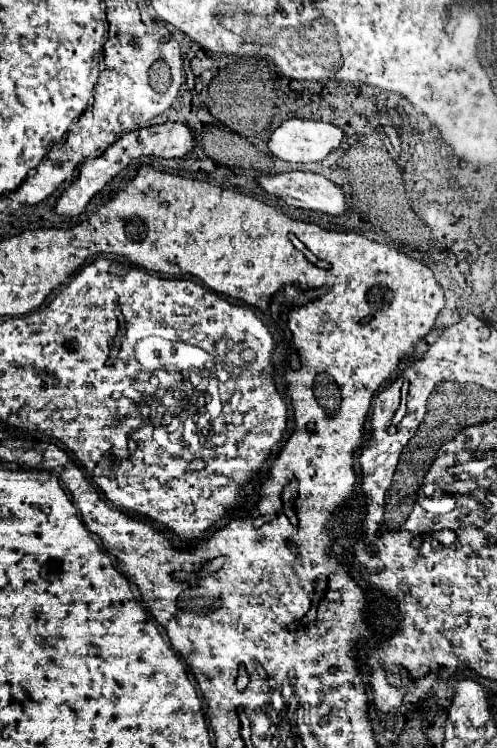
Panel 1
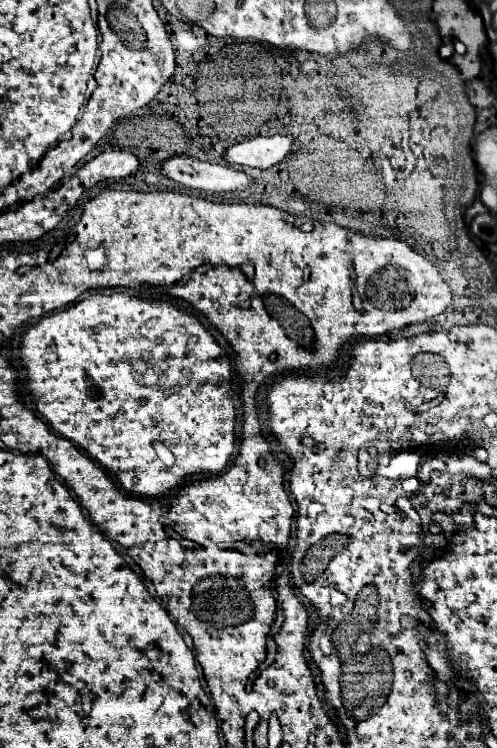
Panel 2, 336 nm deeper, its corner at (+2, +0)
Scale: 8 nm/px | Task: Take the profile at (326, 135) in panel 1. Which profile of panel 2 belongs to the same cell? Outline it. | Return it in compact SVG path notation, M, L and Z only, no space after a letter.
M273 135L273 137L253 137L243 143L229 147L223 153L223 159L229 165L243 165L243 167L257 167L269 169L277 165L293 147L293 139L287 135Z

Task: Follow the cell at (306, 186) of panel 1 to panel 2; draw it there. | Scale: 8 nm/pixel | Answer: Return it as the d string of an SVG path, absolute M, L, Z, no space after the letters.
M185 153L169 157L159 167L159 171L161 175L185 187L199 189L199 191L213 191L213 193L247 189L253 183L253 179L243 171L237 171L229 165L215 165L215 163L199 161Z

